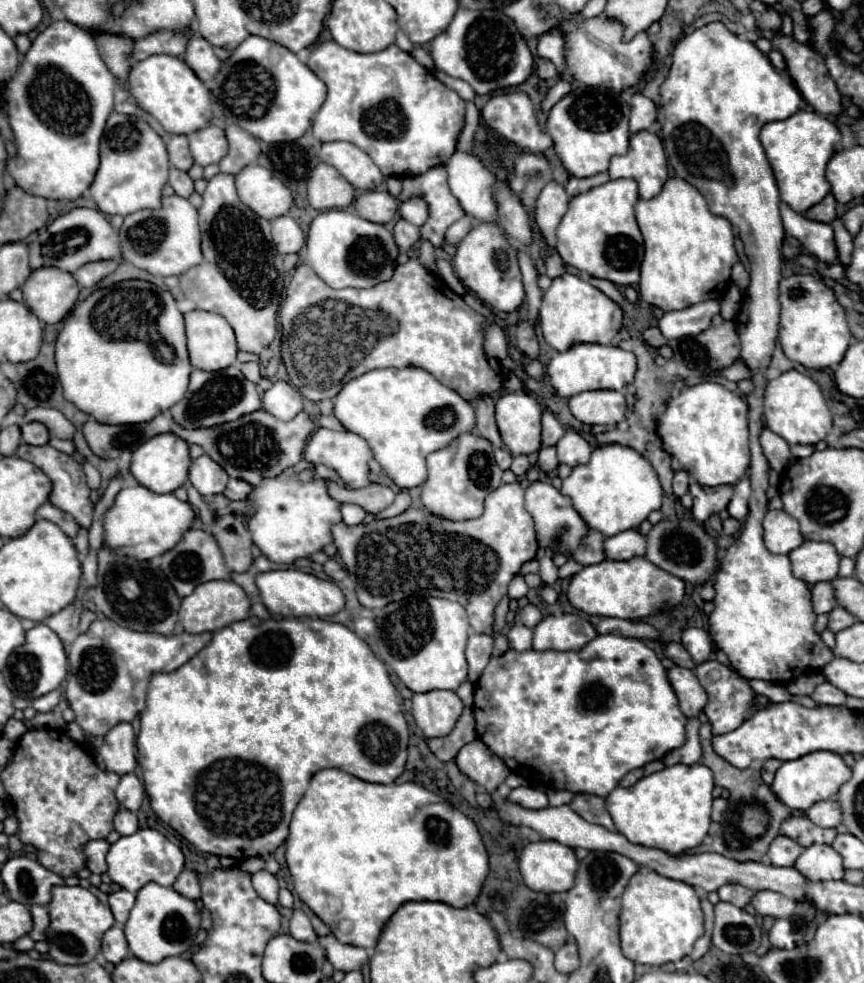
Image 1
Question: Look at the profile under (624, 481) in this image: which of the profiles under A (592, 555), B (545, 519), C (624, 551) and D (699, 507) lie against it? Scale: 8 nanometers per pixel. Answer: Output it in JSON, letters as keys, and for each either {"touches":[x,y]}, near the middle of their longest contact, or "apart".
{"A":{"touches":[597,530]},"B":{"touches":[573,507]},"C":{"touches":[620,532]},"D":"apart"}

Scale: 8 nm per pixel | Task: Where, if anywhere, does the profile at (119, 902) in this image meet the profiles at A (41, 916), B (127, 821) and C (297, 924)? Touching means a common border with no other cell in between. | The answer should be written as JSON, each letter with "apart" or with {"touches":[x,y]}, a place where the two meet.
{"A":"apart","B":"apart","C":"apart"}

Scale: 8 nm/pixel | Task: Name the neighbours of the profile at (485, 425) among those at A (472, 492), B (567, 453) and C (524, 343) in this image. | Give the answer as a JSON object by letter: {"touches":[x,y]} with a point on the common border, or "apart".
{"A":{"touches":[485,437]},"B":"apart","C":"apart"}

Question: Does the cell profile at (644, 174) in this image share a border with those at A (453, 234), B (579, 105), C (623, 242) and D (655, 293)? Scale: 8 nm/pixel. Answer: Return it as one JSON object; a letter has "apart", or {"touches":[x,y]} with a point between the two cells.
{"A":"apart","B":{"touches":[620,154]},"C":{"touches":[632,179]},"D":{"touches":[658,192]}}

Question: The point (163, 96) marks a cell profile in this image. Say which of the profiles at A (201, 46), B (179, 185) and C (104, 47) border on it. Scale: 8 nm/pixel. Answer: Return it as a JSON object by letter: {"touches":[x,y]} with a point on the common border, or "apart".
{"A":{"touches":[191,70]},"B":"apart","C":{"touches":[127,73]}}

